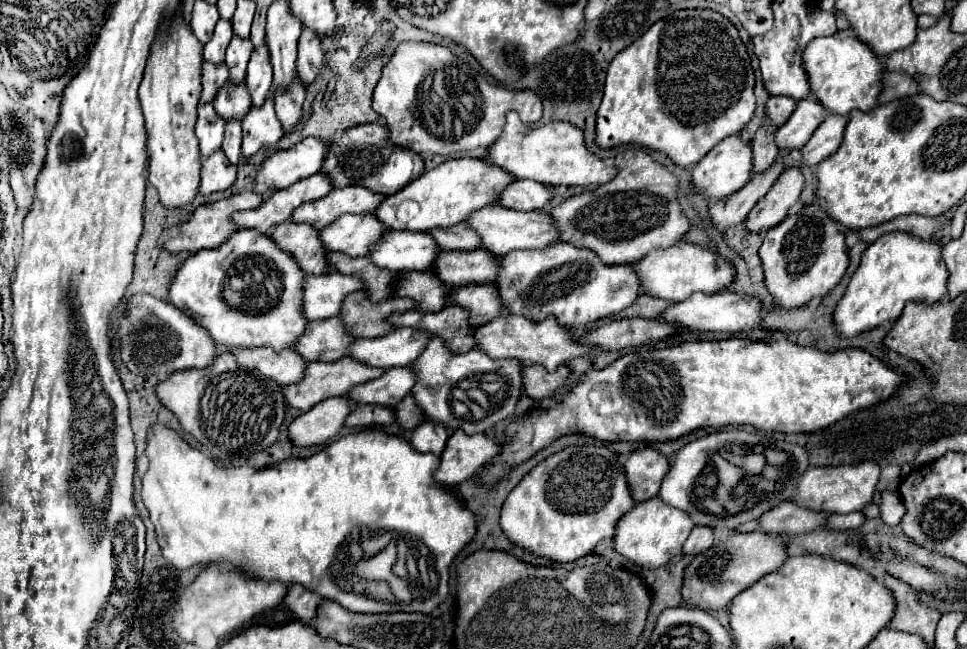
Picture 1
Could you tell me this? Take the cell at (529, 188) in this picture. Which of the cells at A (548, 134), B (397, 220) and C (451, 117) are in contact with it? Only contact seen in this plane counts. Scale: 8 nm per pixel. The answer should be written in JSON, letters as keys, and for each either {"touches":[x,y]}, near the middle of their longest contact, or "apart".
{"A":{"touches":[535,180]},"B":{"touches":[504,190]},"C":"apart"}

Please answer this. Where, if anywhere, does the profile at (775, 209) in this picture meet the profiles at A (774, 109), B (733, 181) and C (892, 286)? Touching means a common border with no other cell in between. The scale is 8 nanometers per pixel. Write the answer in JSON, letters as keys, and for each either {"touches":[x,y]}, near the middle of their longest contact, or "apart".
{"A":"apart","B":"apart","C":"apart"}

